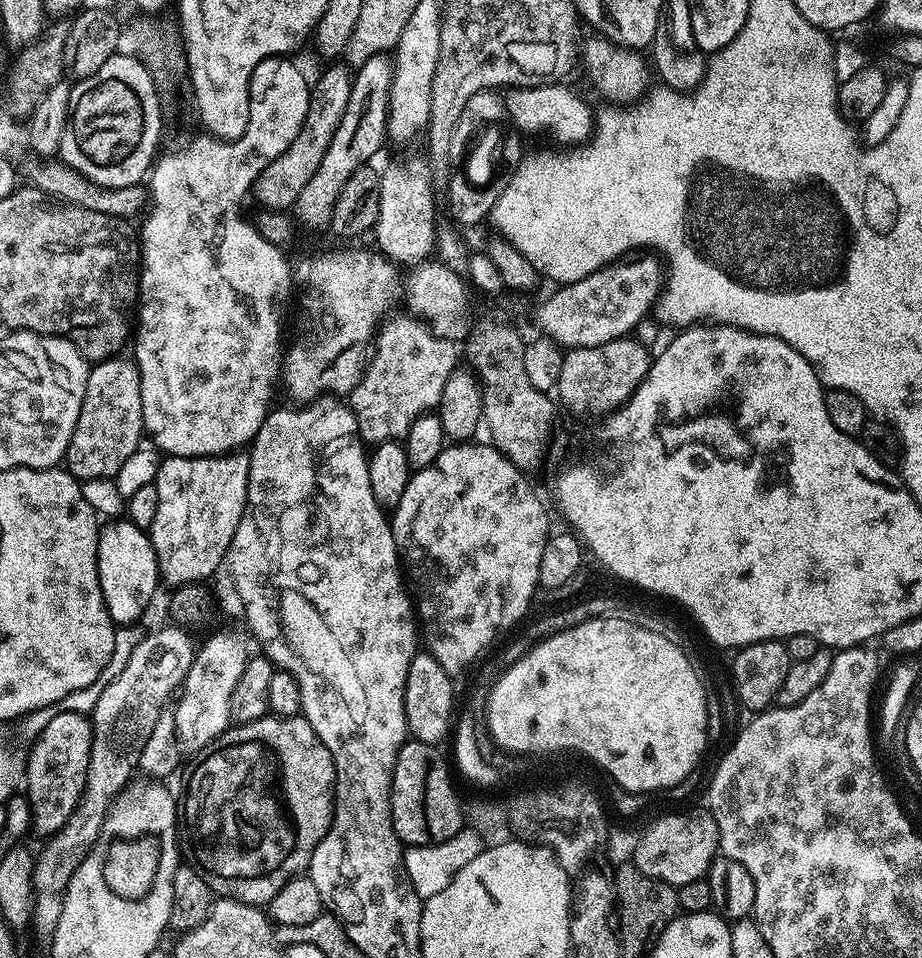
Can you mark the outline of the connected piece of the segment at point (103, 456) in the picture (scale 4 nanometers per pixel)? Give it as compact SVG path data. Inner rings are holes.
M113 358L110 360L101 360L91 365L88 373L88 381L86 382L86 394L82 398L82 410L78 414L78 422L74 426L74 434L68 443L68 455L66 457L67 471L71 472L77 480L83 482L92 479L113 479L118 474L118 470L122 470L122 462L126 462L126 458L130 458L130 454L134 454L134 450L141 447L142 440L140 436L145 435L144 419L142 418L142 394L140 393L140 371L136 368L135 363L131 359L120 360L121 358Z

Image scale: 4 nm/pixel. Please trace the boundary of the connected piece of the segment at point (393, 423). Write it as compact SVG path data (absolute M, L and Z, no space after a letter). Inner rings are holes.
M403 315L397 320L387 319L380 326L364 376L350 393L360 438L368 446L403 438L419 416L431 413L439 405L446 378L458 368L458 348L453 341L434 335L423 320Z

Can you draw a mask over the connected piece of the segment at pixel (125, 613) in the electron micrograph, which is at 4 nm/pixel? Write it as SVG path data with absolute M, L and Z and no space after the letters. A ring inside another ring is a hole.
M127 518L113 519L100 528L100 541L98 542L98 554L96 565L100 582L104 585L104 601L112 614L112 623L121 626L137 623L138 618L144 612L144 607L152 600L152 591L156 584L161 583L160 571L156 565L156 556L152 552L152 537L146 534L145 529L137 528Z

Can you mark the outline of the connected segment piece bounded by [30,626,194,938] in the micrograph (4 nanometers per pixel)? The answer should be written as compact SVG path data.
M167 627L160 628L157 632L149 631L145 635L144 641L130 655L122 674L102 691L102 698L98 698L90 713L92 749L84 793L74 814L70 814L62 830L58 830L36 856L37 873L48 871L48 884L44 884L43 875L32 877L30 924L33 924L37 934L44 938L51 938L58 926L62 902L74 870L99 838L104 819L112 810L116 797L133 779L132 771L137 771L143 747L146 746L150 734L154 733L155 723L164 708L163 704L183 685L192 665L194 643L192 644L188 637L191 635L183 627Z

